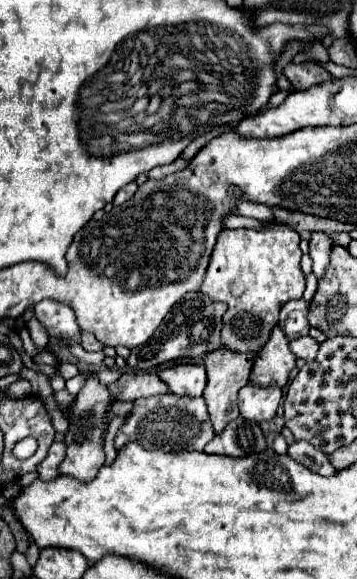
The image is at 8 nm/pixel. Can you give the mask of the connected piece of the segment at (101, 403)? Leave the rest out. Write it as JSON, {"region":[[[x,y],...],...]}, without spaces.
{"region":[[[90,378],[86,382],[86,386],[80,390],[76,402],[74,402],[74,410],[72,410],[72,416],[70,416],[70,426],[68,426],[68,434],[66,434],[66,458],[64,462],[60,464],[60,474],[64,476],[72,476],[72,478],[78,478],[80,482],[90,482],[100,466],[104,466],[104,450],[102,450],[102,442],[104,442],[104,436],[102,436],[102,422],[104,422],[104,412],[108,410],[112,398],[106,390],[106,386],[100,386],[94,378]]]}

